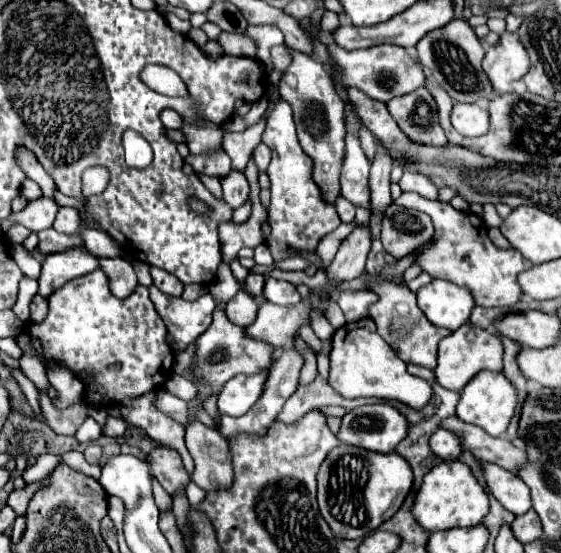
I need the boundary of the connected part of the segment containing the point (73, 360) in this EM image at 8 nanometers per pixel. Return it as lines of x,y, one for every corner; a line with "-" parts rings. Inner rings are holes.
95,270
87,276
79,276
67,284
63,284
59,290
55,290
49,296
49,314
43,320
43,324
29,324
29,338
31,344
37,346
35,338
41,342
41,348
37,350
43,356
45,366
67,366
69,370
93,370
99,380
95,380
95,388
91,384
85,386
85,398
93,404
109,404
109,402
121,402
123,398
141,396
151,392
153,388
161,386
173,368
175,354
169,348
167,342
167,328
163,328
163,322
159,320
159,314
155,312
147,287
138,284
127,300
119,300
109,290
109,280
103,270
-
121,364
119,370
109,370
109,366

